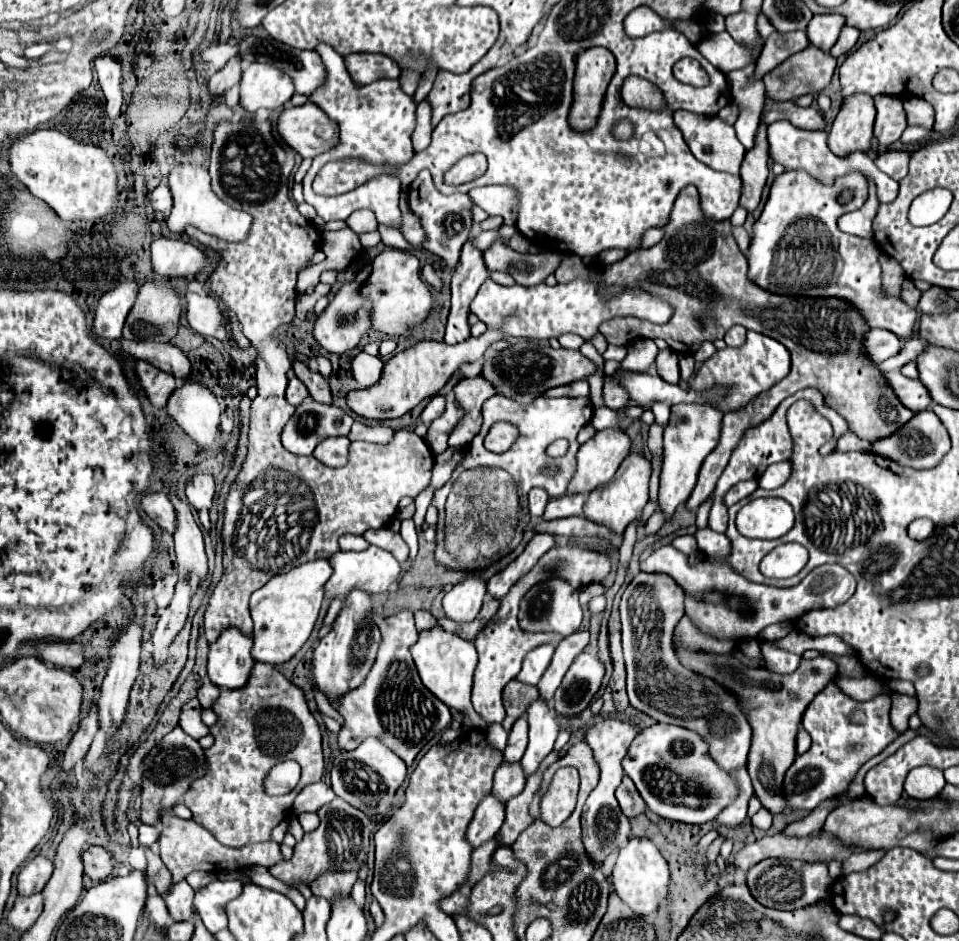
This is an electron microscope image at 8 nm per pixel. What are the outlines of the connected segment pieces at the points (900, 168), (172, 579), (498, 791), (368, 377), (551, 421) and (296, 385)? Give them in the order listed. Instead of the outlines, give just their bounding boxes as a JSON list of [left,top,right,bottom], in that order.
[[875,153,909,181],[153,575,177,607],[493,761,525,801],[353,353,383,387],[433,395,593,563],[287,377,309,407]]

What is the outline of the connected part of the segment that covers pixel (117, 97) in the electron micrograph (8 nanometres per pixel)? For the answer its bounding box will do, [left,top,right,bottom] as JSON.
[95,55,123,119]

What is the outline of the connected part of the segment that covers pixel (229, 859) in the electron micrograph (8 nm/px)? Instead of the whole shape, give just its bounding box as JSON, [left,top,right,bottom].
[159,811,281,883]

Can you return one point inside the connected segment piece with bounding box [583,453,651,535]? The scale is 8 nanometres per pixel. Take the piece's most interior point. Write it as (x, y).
(617, 503)

